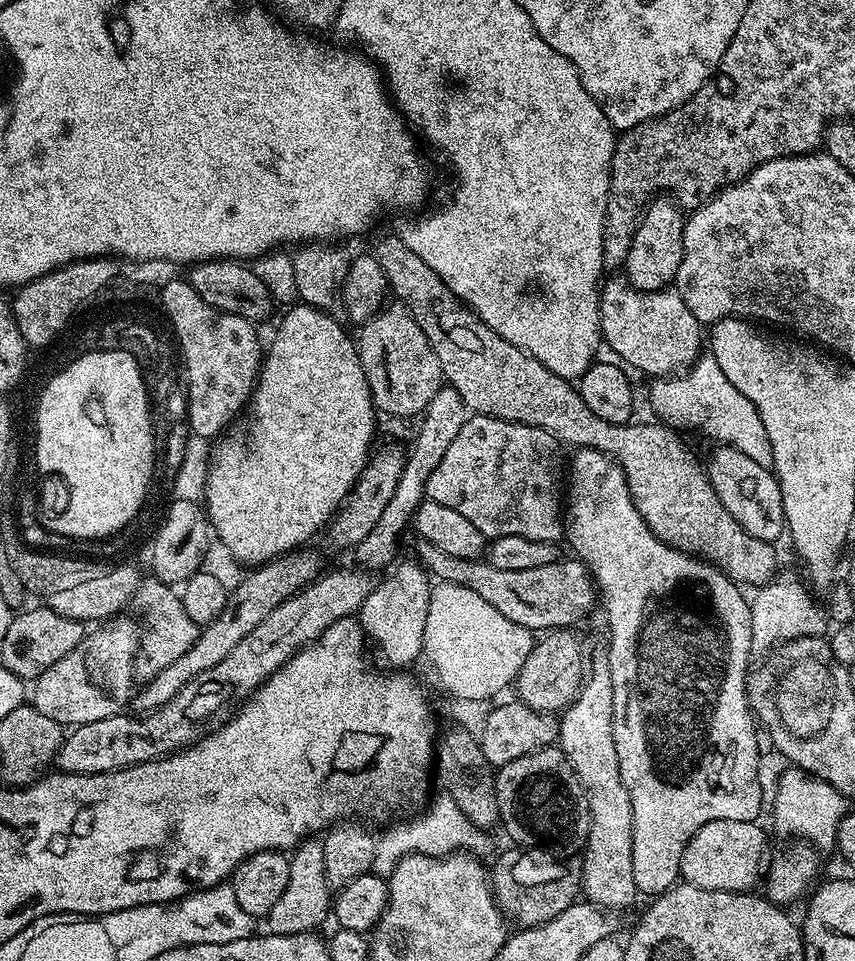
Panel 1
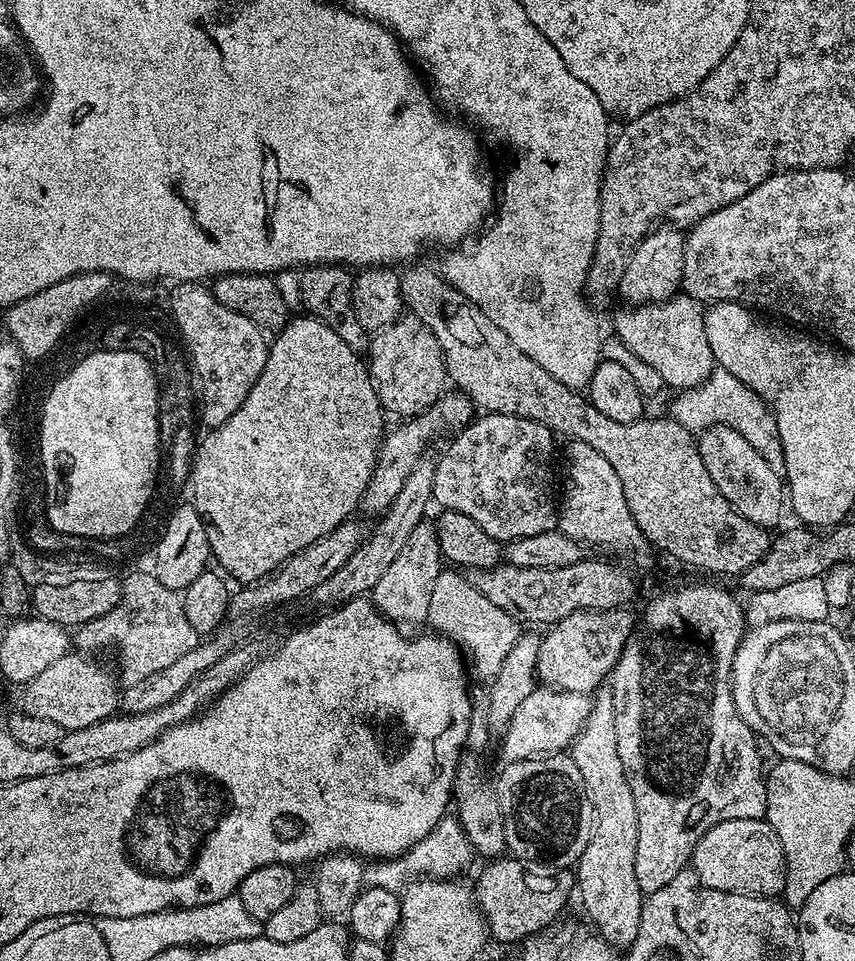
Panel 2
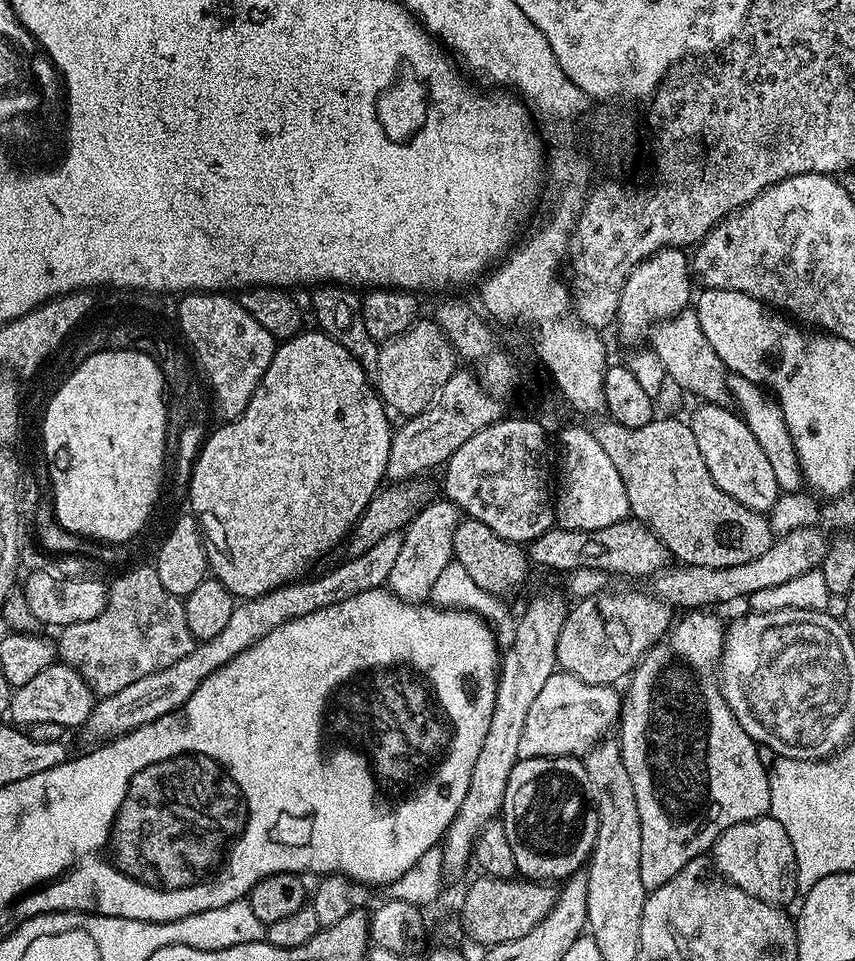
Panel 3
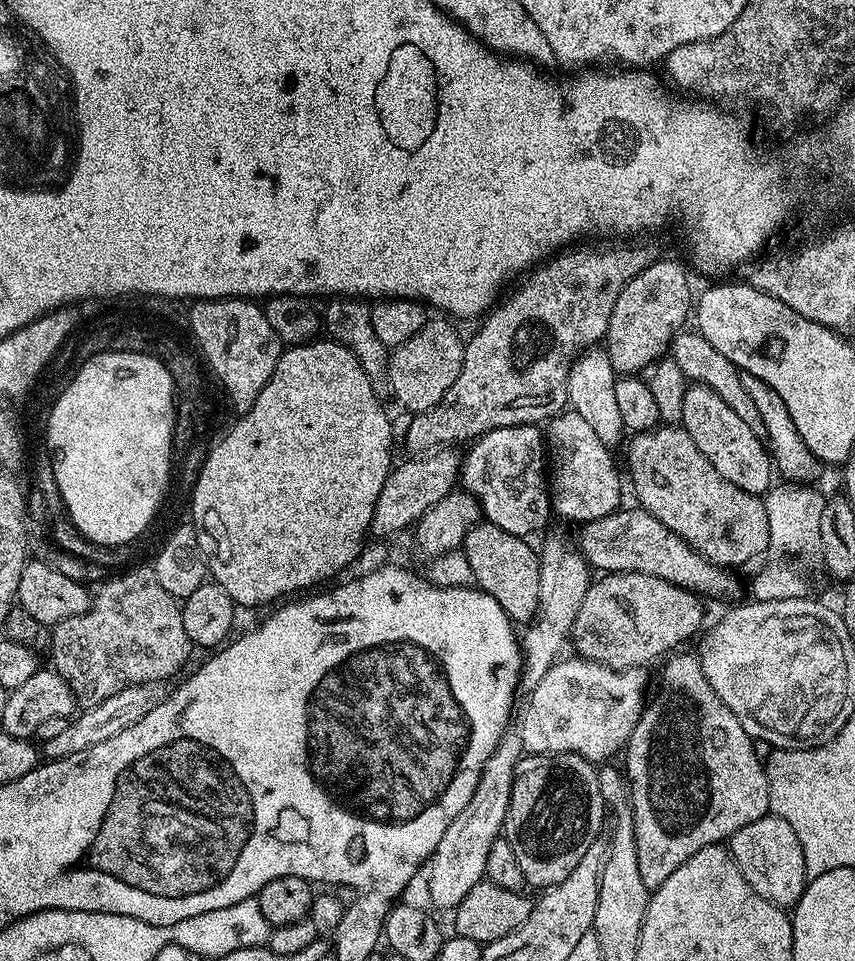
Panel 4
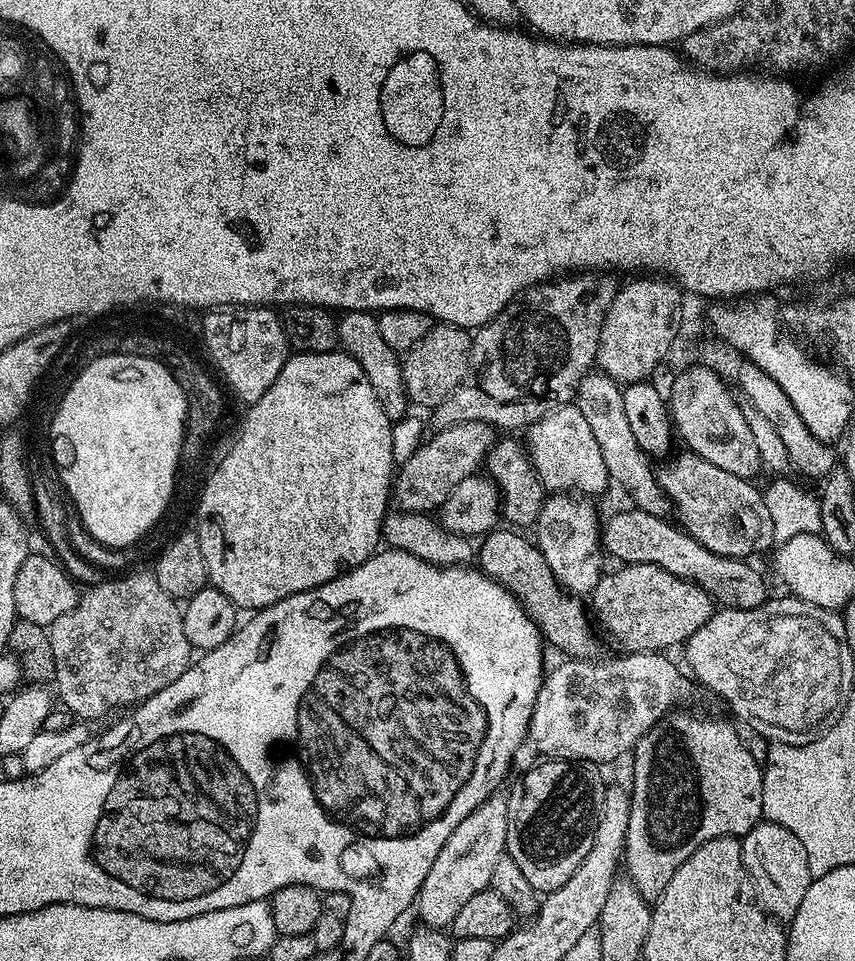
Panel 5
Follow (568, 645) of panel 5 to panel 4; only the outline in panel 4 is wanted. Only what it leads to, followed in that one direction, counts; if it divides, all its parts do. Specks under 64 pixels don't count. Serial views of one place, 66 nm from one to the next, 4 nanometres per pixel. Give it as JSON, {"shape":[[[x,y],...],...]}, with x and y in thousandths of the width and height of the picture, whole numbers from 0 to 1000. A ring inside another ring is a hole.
{"shape":[[[566,541],[546,554],[539,566],[556,609],[573,618],[604,649],[621,648],[632,629],[630,575],[618,565],[614,559],[599,557]]]}

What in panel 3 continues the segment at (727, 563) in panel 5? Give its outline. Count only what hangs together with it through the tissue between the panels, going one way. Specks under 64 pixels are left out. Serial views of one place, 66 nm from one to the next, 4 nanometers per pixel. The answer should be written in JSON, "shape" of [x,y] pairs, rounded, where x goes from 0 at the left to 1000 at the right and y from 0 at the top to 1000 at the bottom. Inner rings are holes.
{"shape":[[[731,539],[718,547],[704,552],[682,554],[647,547],[641,554],[627,559],[615,570],[616,581],[632,591],[647,591],[650,595],[665,597],[675,591],[697,591],[720,599],[756,599],[763,601],[782,586],[781,569],[747,541]]]}

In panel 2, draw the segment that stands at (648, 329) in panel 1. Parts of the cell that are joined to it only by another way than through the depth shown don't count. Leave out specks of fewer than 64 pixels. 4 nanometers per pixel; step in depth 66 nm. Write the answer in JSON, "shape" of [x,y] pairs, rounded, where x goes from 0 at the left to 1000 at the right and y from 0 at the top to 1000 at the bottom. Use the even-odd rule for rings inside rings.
{"shape":[[[792,306],[777,312],[773,316],[750,316],[740,319],[739,325],[725,325],[720,329],[720,350],[754,379],[764,383],[786,406],[815,404],[822,395],[840,382],[835,368],[830,364],[830,356],[826,353],[826,335],[820,313],[799,306]]]}

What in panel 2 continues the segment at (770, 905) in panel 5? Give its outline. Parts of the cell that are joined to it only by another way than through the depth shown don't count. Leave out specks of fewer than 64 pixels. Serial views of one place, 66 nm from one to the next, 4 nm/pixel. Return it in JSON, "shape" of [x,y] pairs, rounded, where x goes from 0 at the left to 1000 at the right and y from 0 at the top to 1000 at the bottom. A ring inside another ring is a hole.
{"shape":[[[858,851],[849,855],[840,855],[840,860],[826,864],[826,868],[816,876],[807,896],[808,906],[816,909],[819,919],[826,921],[834,919],[833,899],[837,899],[836,923],[858,930],[908,934],[916,929],[917,919],[922,913],[922,892],[915,884],[915,876],[910,868],[905,868],[905,860],[901,860],[894,851]]]}

